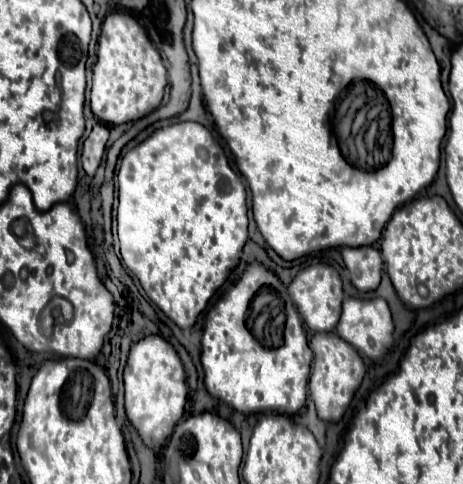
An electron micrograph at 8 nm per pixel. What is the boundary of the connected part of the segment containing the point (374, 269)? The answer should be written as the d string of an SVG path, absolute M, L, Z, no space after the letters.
M372 246L342 248L344 264L350 272L350 282L360 292L376 290L382 278L382 256Z

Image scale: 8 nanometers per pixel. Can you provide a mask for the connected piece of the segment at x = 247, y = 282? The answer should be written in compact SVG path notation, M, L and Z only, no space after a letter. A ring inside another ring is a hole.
M258 262L250 264L242 278L228 290L228 294L206 314L206 326L202 334L202 366L208 392L244 414L280 412L284 416L294 416L308 398L310 364L312 350L308 346L306 330L286 292L286 286L282 286L282 282ZM264 286L276 290L286 306L286 326L282 332L284 344L272 350L264 348L246 328L246 310L250 300Z

